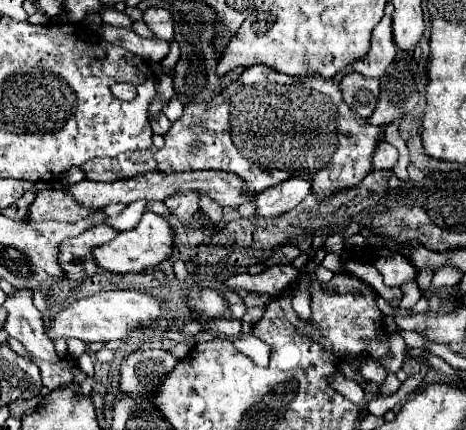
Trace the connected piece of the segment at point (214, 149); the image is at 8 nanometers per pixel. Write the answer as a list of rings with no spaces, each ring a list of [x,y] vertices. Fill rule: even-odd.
[[[254,65],[248,67],[238,81],[222,89],[222,93],[210,103],[188,103],[182,119],[170,127],[164,141],[164,147],[154,155],[158,169],[164,173],[222,169],[242,177],[252,191],[268,189],[288,177],[304,177],[310,179],[312,191],[320,199],[326,199],[340,189],[358,185],[366,177],[372,169],[372,155],[378,143],[384,141],[384,129],[354,115],[354,111],[342,103],[342,93],[334,79],[290,77],[276,69]],[[196,141],[202,143],[200,151],[194,151]]]

